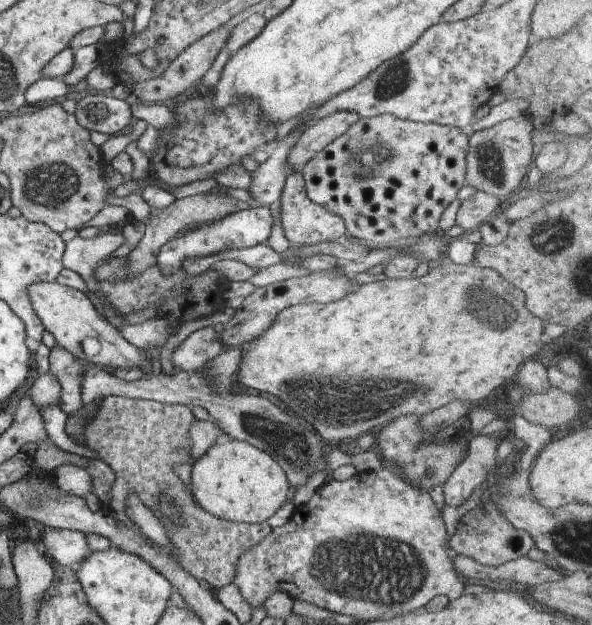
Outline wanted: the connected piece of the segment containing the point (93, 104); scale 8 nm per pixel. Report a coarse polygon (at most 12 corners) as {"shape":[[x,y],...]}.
{"shape":[[81,93],[74,117],[84,129],[121,135],[131,119],[123,100]]}

